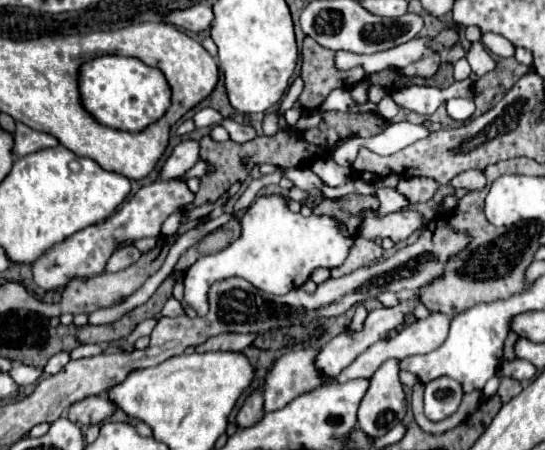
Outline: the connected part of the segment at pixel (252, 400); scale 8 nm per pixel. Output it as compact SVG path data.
M253 393L247 397L245 405L241 407L241 411L237 413L237 427L245 429L245 427L253 427L255 423L259 423L263 419L263 397L261 393Z

